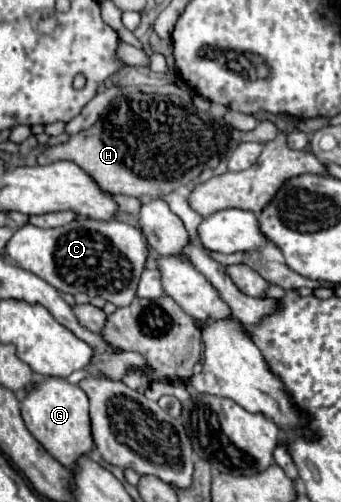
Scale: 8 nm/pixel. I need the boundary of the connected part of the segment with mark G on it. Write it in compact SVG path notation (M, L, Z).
M44 377L38 383L38 387L22 399L20 411L28 431L64 467L72 469L72 461L76 461L76 457L82 457L94 449L92 423L88 415L88 397L78 385L70 385L66 379L60 377Z

